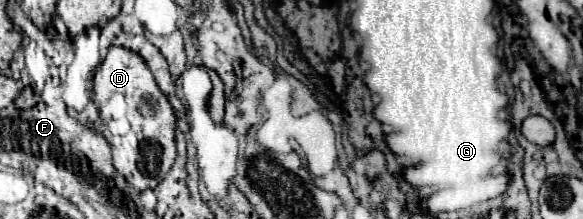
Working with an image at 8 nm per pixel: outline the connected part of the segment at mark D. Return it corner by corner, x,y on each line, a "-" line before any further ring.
110,47
106,59
100,63
100,67
94,75
94,103
96,103
96,107
100,111
100,119
104,123
102,133
112,147
116,171
122,173
126,177
126,181
132,187
136,187
138,191
142,191
146,187
154,189
166,177
166,173
170,171
170,167
176,159
176,141
174,141
176,115
174,115
170,101
156,85
156,79
152,75
150,67
146,67
146,61
138,53
134,53
126,47

